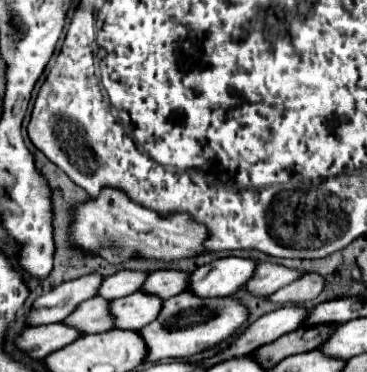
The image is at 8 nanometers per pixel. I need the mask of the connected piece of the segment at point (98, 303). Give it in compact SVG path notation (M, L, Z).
M90 298L82 302L62 324L78 330L80 334L96 334L110 330L110 312L108 312L108 300L104 298Z

